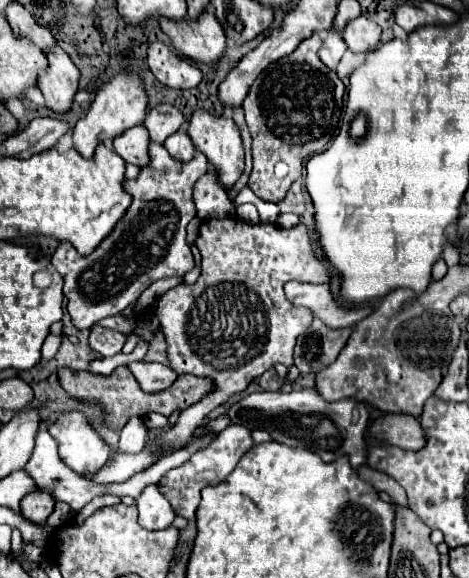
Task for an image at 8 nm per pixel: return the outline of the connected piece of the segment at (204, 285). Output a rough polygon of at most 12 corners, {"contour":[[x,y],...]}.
{"contour":[[207,219],[197,283],[157,301],[171,369],[215,379],[157,437],[185,443],[313,313],[335,277],[303,223]]}

